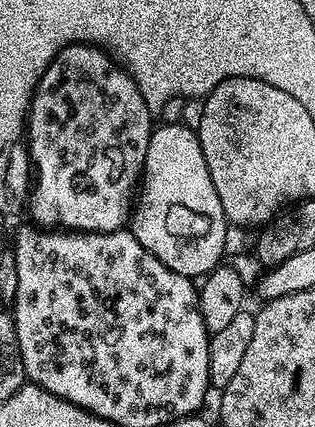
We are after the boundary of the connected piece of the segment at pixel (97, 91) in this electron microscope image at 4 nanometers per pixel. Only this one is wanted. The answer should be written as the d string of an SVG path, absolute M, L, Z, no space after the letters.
M72 43L47 65L29 103L27 148L35 182L28 194L27 213L42 229L120 231L130 222L135 192L145 169L147 145L155 119L133 76L109 54L91 43Z

